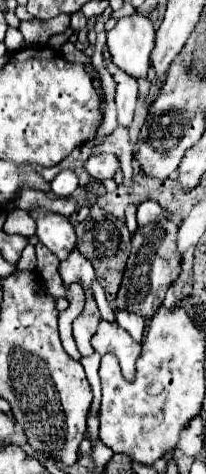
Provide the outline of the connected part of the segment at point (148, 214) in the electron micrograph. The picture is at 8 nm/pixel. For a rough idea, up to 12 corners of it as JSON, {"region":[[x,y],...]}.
{"region":[[156,202],[138,206],[138,226],[156,224],[164,210]]}

